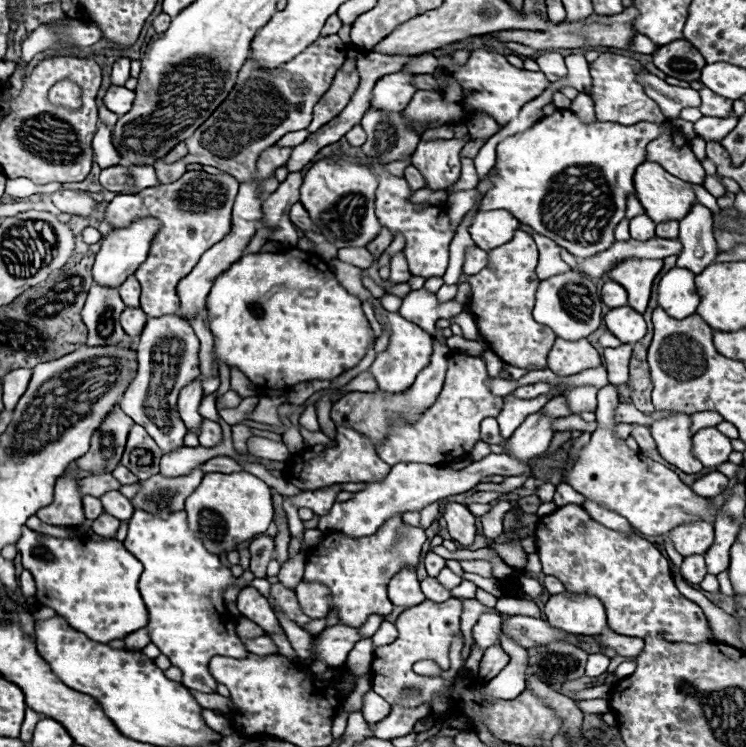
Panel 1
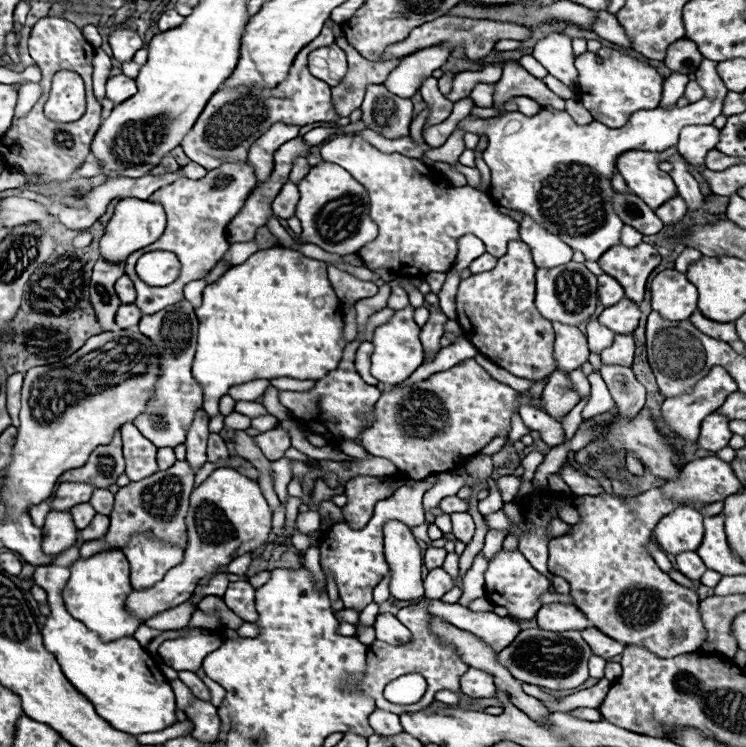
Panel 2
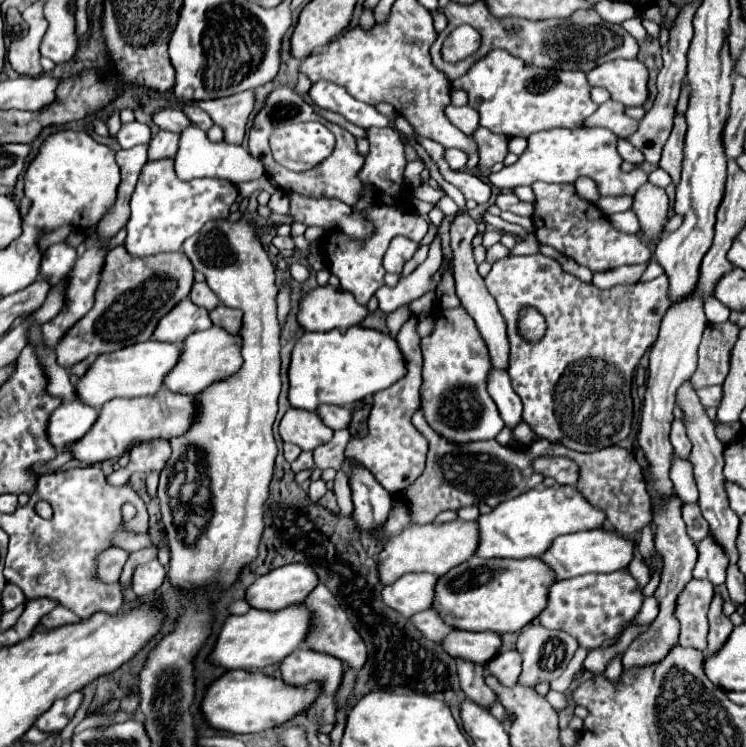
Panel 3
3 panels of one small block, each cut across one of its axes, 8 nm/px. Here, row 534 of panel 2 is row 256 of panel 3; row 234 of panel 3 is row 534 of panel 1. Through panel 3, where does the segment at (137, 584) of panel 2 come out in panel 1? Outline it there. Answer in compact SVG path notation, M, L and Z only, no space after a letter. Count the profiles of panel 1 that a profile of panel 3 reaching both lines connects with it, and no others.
M136 510L130 518L126 550L144 564L138 582L140 596L148 608L150 638L166 654L172 666L182 670L182 684L206 694L216 692L216 680L208 672L212 656L244 658L248 650L236 634L236 616L222 604L224 588L236 578L216 554L210 554L188 528L186 512L176 512L168 520Z

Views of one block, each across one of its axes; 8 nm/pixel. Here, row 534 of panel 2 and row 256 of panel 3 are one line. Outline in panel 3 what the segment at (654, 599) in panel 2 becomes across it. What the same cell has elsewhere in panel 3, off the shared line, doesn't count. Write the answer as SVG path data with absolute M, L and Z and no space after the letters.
M536 182L534 190L534 236L540 244L548 244L562 256L572 258L592 272L606 272L624 264L642 264L652 258L648 244L640 234L618 232L608 216L592 202L580 198L572 184Z

